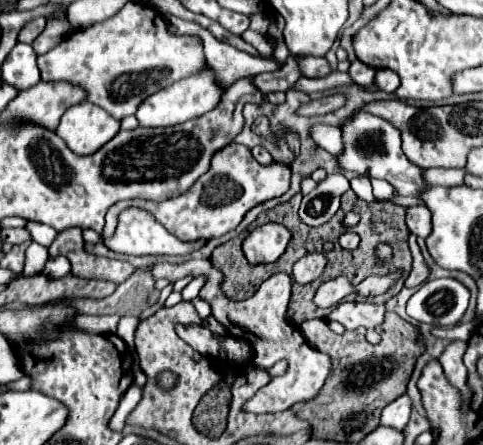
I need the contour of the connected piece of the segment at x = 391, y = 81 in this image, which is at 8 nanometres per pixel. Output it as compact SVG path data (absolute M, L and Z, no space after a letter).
M379 69L375 73L375 85L387 93L393 93L399 87L399 79L391 69Z

